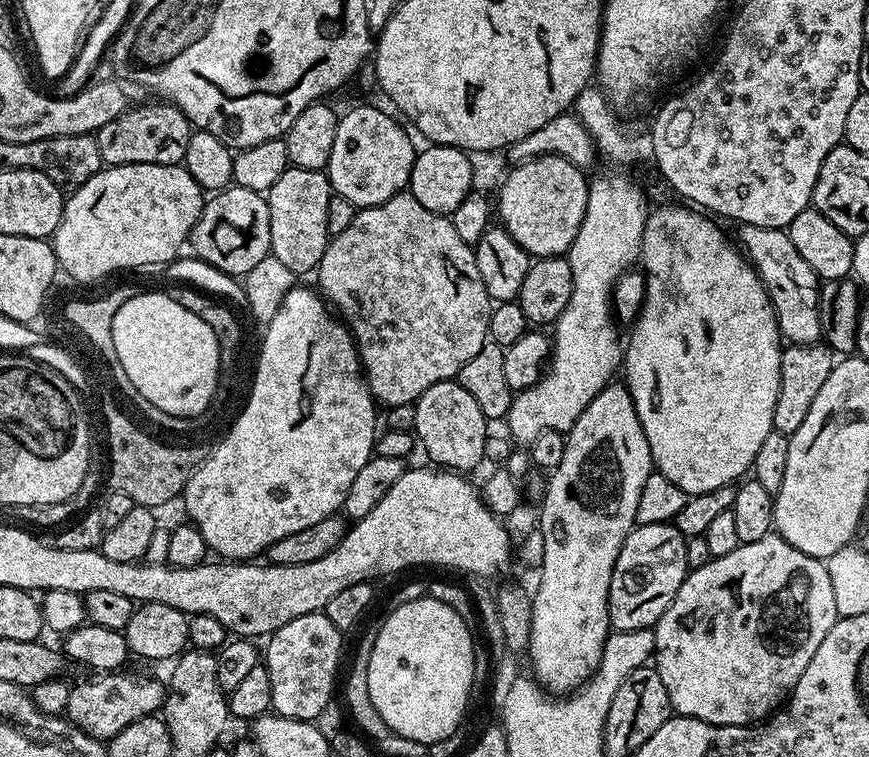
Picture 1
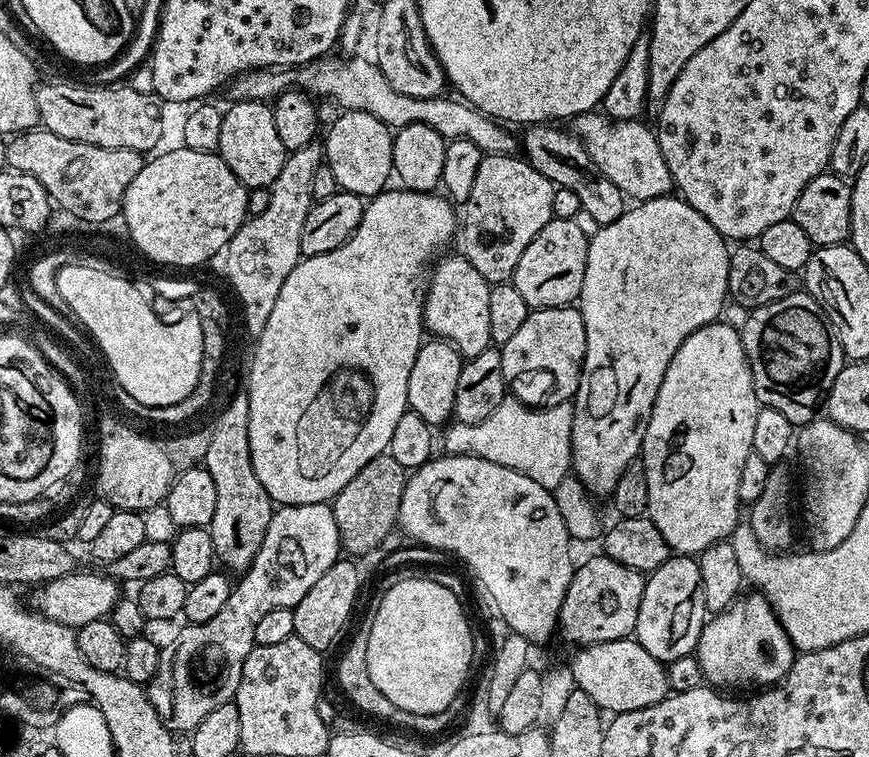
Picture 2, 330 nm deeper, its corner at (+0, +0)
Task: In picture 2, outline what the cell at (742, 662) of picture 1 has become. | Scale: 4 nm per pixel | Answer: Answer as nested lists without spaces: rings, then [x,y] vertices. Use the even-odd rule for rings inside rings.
[[[755,590],[749,593],[737,596],[726,610],[715,613],[696,643],[698,666],[702,666],[705,681],[717,690],[763,690],[778,684],[798,655],[767,598]]]

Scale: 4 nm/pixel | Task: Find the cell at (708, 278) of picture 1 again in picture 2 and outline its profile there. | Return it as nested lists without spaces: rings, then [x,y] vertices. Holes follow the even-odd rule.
[[[717,322],[694,330],[694,334],[678,346],[678,354],[670,358],[666,378],[662,378],[662,386],[658,386],[658,398],[646,426],[642,463],[648,487],[647,519],[658,526],[658,534],[666,538],[673,553],[698,554],[711,544],[728,540],[741,523],[738,478],[752,452],[754,422],[760,407],[740,332],[730,325]]]

